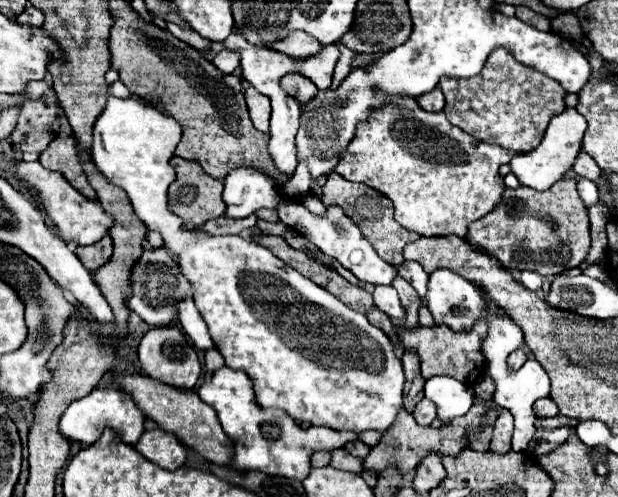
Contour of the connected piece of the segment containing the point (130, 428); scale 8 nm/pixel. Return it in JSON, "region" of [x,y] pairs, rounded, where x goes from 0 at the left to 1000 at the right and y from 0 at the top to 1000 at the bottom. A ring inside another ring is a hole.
{"region":[[[155,779],[136,803],[126,803],[126,807],[113,811],[113,819],[107,823],[107,831],[97,847],[97,867],[110,883],[129,887],[136,895],[149,895],[152,887],[162,883],[165,867],[172,859],[178,859],[178,863],[194,867],[197,887],[217,895],[227,883],[227,875],[233,871],[233,847],[236,847],[236,835],[223,823],[223,815],[217,811],[217,803],[207,791],[201,791],[194,783],[184,783],[184,779],[165,779],[165,783]]]}

